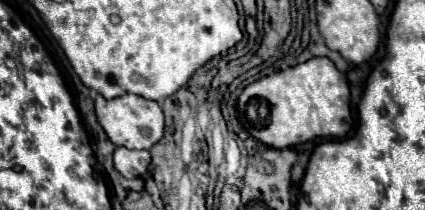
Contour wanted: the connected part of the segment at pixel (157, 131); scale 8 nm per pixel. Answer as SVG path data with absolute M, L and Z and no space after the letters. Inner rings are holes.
M97 94L95 96L95 114L97 114L97 122L101 124L101 128L105 130L105 134L109 136L109 140L115 146L149 150L163 136L163 110L161 110L161 106L153 100L145 100L139 94L123 94L123 96L111 98L111 100L105 100L101 94Z

